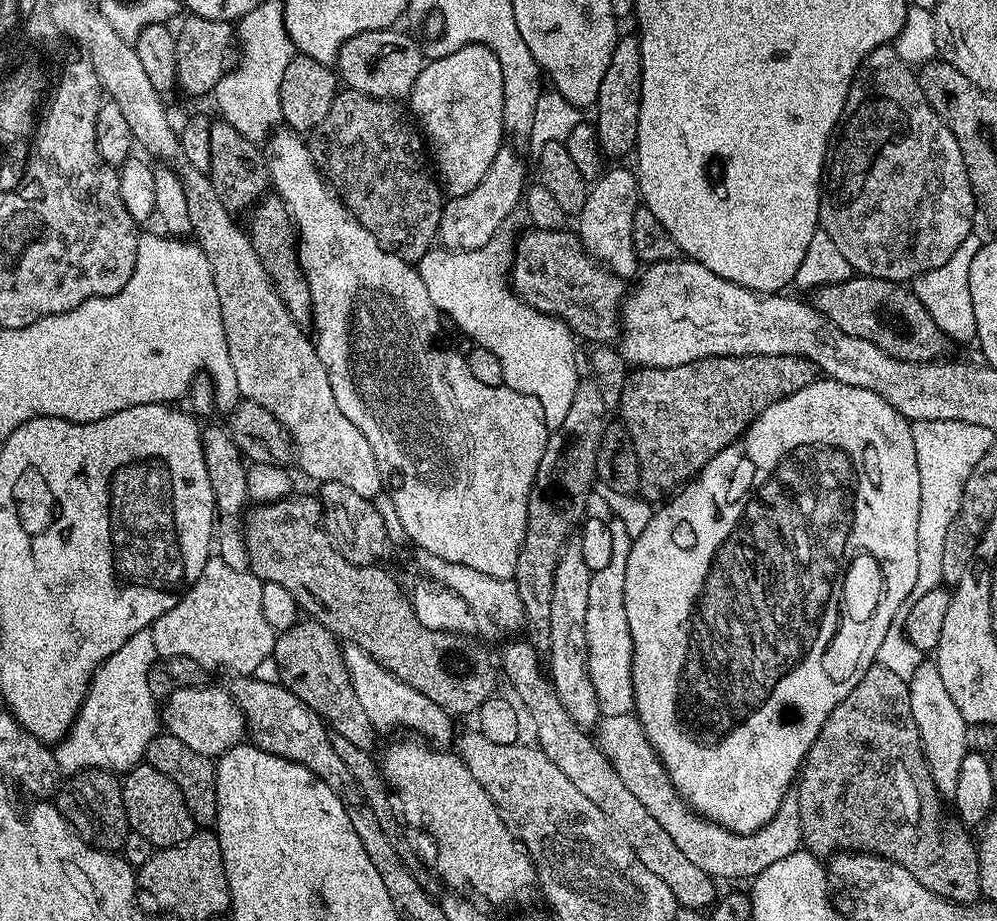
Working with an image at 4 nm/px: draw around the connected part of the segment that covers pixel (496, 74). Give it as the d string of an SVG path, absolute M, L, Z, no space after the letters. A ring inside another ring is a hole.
M471 44L454 50L454 54L428 60L422 74L418 74L418 82L414 82L410 112L430 145L435 171L449 197L470 194L505 143L503 81L502 66L498 66L494 50Z

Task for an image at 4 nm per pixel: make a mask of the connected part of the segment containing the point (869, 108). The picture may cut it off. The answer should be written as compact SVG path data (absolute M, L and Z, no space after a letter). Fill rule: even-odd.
M895 47L875 48L864 59L863 64L860 65L860 71L852 81L852 89L848 91L848 101L844 107L842 123L835 133L834 143L830 148L830 159L826 164L826 175L822 181L820 194L820 228L826 234L830 234L830 238L834 238L834 246L838 246L838 250L842 250L846 262L850 262L853 273L883 280L912 282L917 277L934 270L935 267L949 262L958 246L961 246L966 237L974 232L972 223L975 222L976 216L978 217L976 196L970 186L970 178L958 138L954 138L954 134L948 129L944 119L930 106L926 94L920 89L920 82L913 65L905 62L896 53Z

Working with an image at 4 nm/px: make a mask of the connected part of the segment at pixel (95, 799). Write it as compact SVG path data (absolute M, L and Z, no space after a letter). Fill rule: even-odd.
M104 768L73 772L59 785L54 803L57 810L67 818L68 827L86 843L103 852L119 853L123 849L130 829L122 798L122 780L117 773L107 772Z

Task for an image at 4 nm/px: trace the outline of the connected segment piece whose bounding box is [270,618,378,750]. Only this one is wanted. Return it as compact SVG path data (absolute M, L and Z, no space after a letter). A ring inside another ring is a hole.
M304 618L281 631L277 635L270 660L271 663L276 663L276 668L280 671L279 683L302 698L306 706L320 713L333 733L348 738L356 747L367 750L372 748L371 744L378 736L377 729L366 718L362 702L358 702L358 694L354 692L350 674L346 670L341 641L325 624Z

